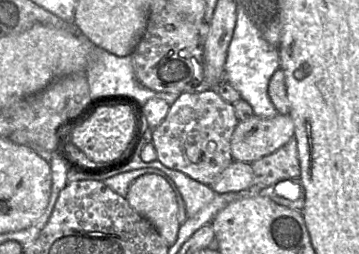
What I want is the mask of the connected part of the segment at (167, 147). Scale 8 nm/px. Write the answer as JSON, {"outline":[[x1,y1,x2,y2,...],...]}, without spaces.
{"outline":[[215,89,183,92,170,105,164,120,153,129,157,160,210,186,233,161,230,140,237,123,233,104,224,101]]}

